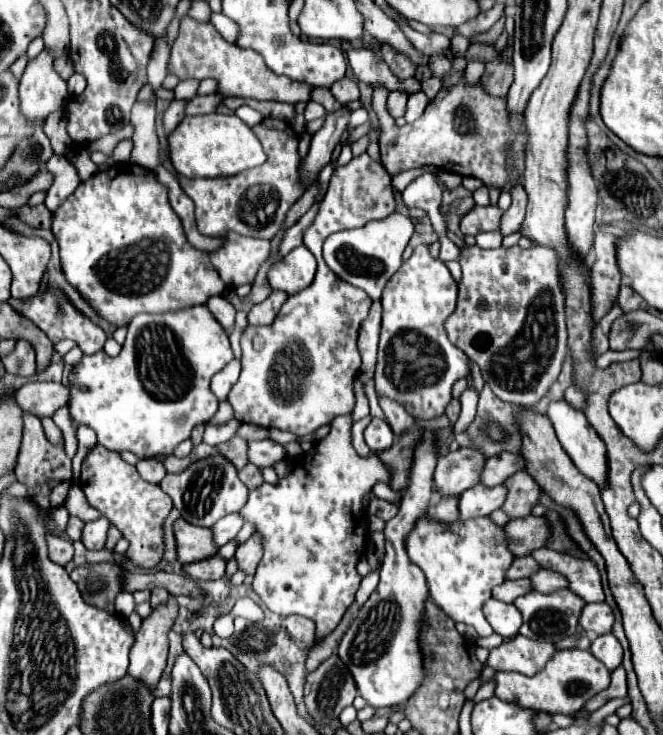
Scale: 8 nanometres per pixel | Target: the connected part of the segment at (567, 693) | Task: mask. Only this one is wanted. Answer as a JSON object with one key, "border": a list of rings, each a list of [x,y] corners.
{"border":[[[565,649],[565,651],[557,651],[549,659],[545,669],[533,677],[521,673],[495,673],[495,681],[497,681],[495,695],[507,703],[517,703],[523,709],[533,709],[533,711],[577,715],[591,697],[595,697],[599,691],[609,687],[611,673],[589,651]]]}

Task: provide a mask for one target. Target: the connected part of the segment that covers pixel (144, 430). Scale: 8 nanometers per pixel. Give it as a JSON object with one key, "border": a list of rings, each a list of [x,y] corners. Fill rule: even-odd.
{"border":[[[195,305],[193,309],[179,309],[179,311],[173,311],[173,313],[159,313],[159,315],[151,315],[151,313],[139,313],[137,317],[133,317],[133,321],[127,325],[127,339],[123,343],[123,349],[117,357],[109,357],[107,353],[95,353],[95,355],[83,355],[81,363],[77,363],[73,369],[75,369],[75,385],[71,387],[71,401],[69,401],[69,411],[75,419],[75,425],[89,425],[91,429],[95,429],[97,433],[97,439],[101,445],[105,445],[107,449],[113,449],[113,451],[133,451],[137,457],[145,459],[145,457],[153,457],[157,453],[163,453],[163,455],[171,455],[173,449],[191,437],[191,431],[195,425],[205,425],[215,413],[217,413],[217,397],[213,395],[209,383],[211,383],[211,377],[221,371],[229,361],[233,359],[233,351],[231,351],[231,345],[229,345],[229,337],[225,333],[225,329],[217,323],[217,319],[209,313],[209,309],[205,305]],[[79,385],[87,385],[87,393],[79,391],[77,387]]]}

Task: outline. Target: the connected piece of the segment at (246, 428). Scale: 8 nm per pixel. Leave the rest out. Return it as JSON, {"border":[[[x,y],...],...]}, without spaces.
{"border":[[[241,425],[237,435],[247,439],[247,441],[259,441],[259,439],[267,439],[269,437],[269,429],[257,427],[257,425]]]}

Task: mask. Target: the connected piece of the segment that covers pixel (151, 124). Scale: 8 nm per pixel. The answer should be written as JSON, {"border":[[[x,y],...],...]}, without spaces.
{"border":[[[156,90],[150,102],[137,101],[132,107],[130,123],[135,127],[133,133],[133,153],[131,161],[145,167],[155,169],[159,165],[159,139],[155,126],[156,119]]]}

